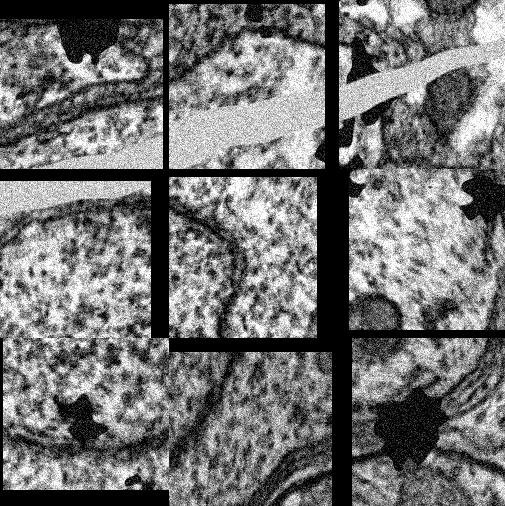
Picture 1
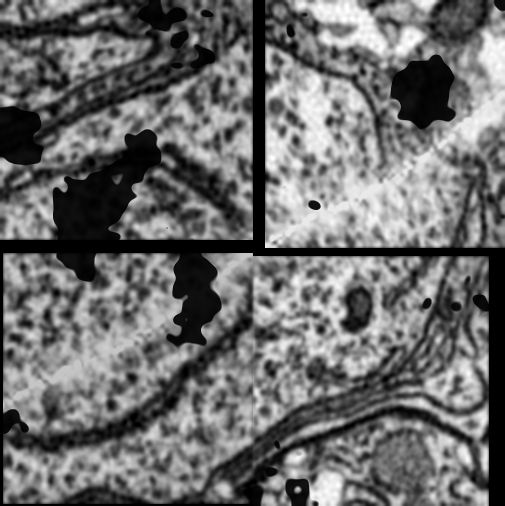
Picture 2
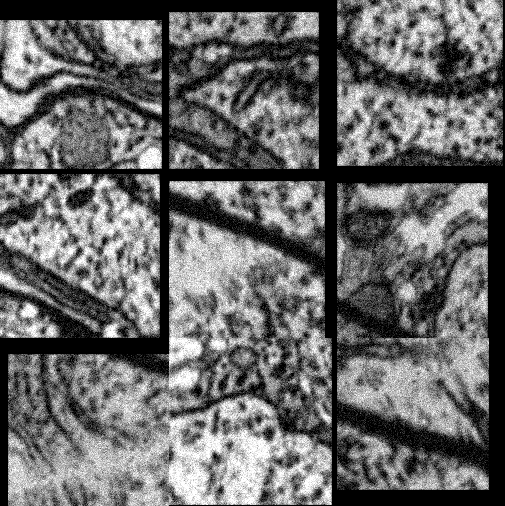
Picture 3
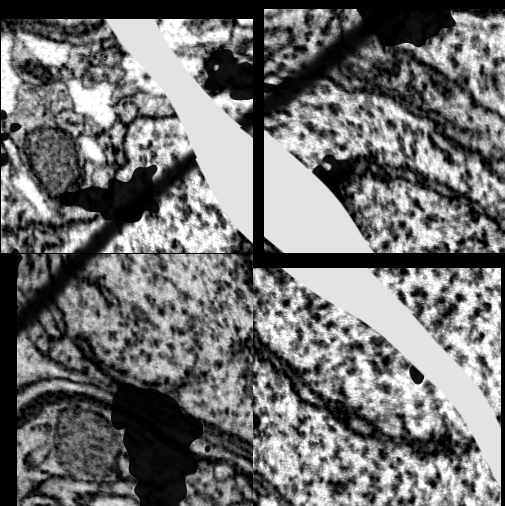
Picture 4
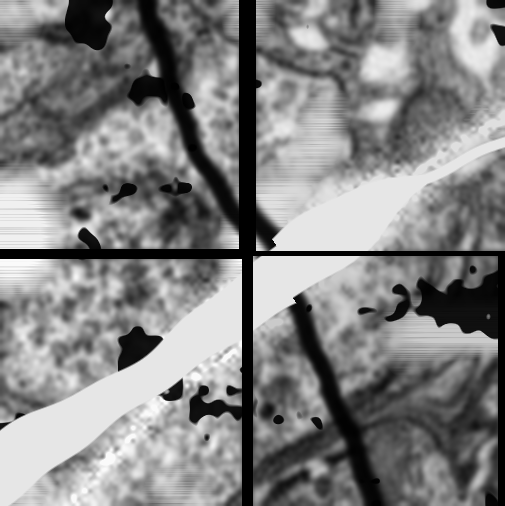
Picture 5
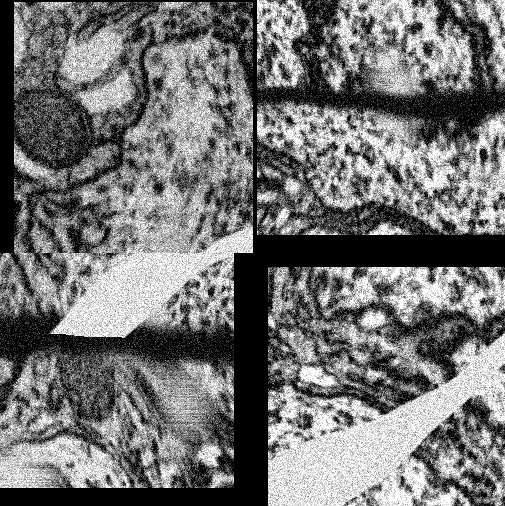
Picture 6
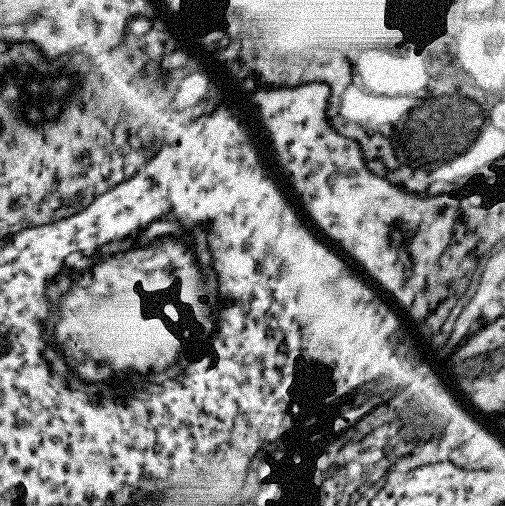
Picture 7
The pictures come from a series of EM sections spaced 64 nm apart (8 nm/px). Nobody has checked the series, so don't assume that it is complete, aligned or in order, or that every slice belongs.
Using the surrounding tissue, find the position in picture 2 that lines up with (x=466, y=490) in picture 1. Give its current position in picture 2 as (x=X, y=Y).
(x=428, y=455)

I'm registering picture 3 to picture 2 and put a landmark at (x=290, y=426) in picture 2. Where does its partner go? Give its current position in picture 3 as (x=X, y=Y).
(x=34, y=278)

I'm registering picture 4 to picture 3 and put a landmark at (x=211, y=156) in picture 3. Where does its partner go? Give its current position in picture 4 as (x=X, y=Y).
(x=416, y=106)

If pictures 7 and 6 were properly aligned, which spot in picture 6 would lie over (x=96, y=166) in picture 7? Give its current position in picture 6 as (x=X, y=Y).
(x=462, y=463)

